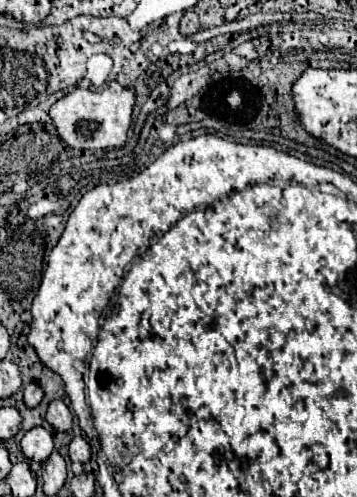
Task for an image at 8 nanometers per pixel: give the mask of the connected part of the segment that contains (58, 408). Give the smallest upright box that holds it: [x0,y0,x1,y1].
[46,399,72,431]

